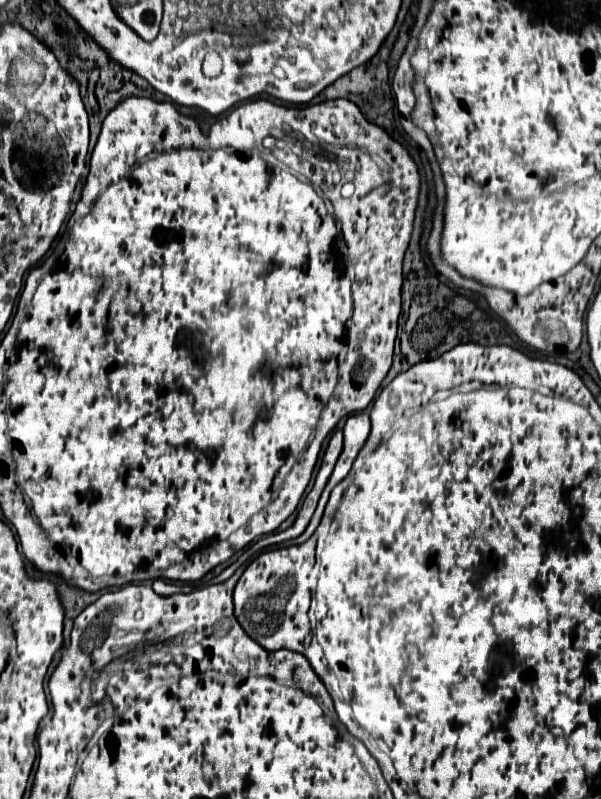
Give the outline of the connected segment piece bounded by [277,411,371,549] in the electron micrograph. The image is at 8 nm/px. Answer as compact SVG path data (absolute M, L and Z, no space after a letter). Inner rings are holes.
M361 411L361 413L353 413L345 427L343 427L343 437L345 437L345 445L343 445L343 451L341 451L341 457L337 459L337 465L329 477L329 481L321 494L318 501L316 510L311 518L311 523L307 525L305 531L297 538L277 544L279 547L288 547L289 545L299 545L307 541L311 535L315 532L323 517L323 512L328 502L329 496L333 488L347 476L359 449L363 447L363 443L367 441L367 435L369 435L369 429L371 429L371 421L369 421L369 413L367 411Z

